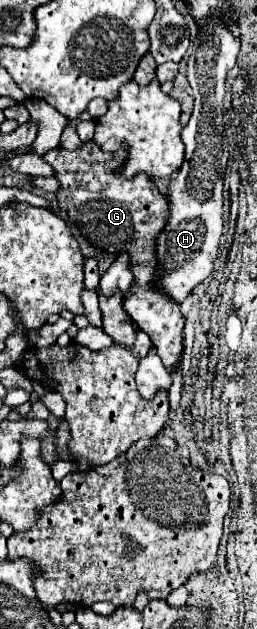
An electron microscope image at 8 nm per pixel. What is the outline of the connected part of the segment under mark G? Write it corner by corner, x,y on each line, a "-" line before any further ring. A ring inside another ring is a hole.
95,141
83,143
75,151
51,149
43,159
55,169
63,197
57,197
57,203
67,211
69,219
77,225
81,235
97,249
111,253
115,257
127,253
133,271
133,283
123,299
123,311
129,319
145,331
153,347
157,349
163,365
169,371
181,363
183,353
183,327
185,319
179,311
179,305
167,297
159,287
155,287
155,267
157,267
157,235
165,229
169,219
169,201
159,193
155,181
147,173
137,173
133,179
123,177
121,167
127,159
127,149
121,147
117,153
103,151

